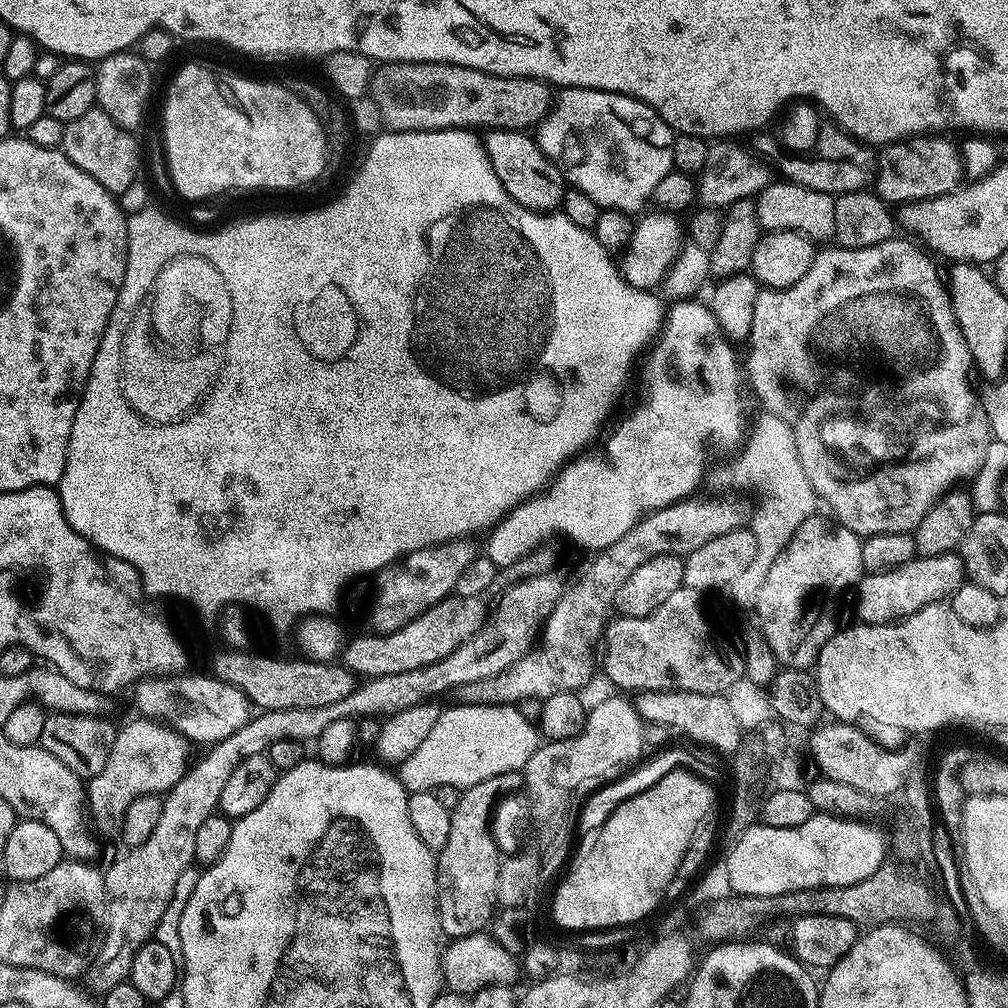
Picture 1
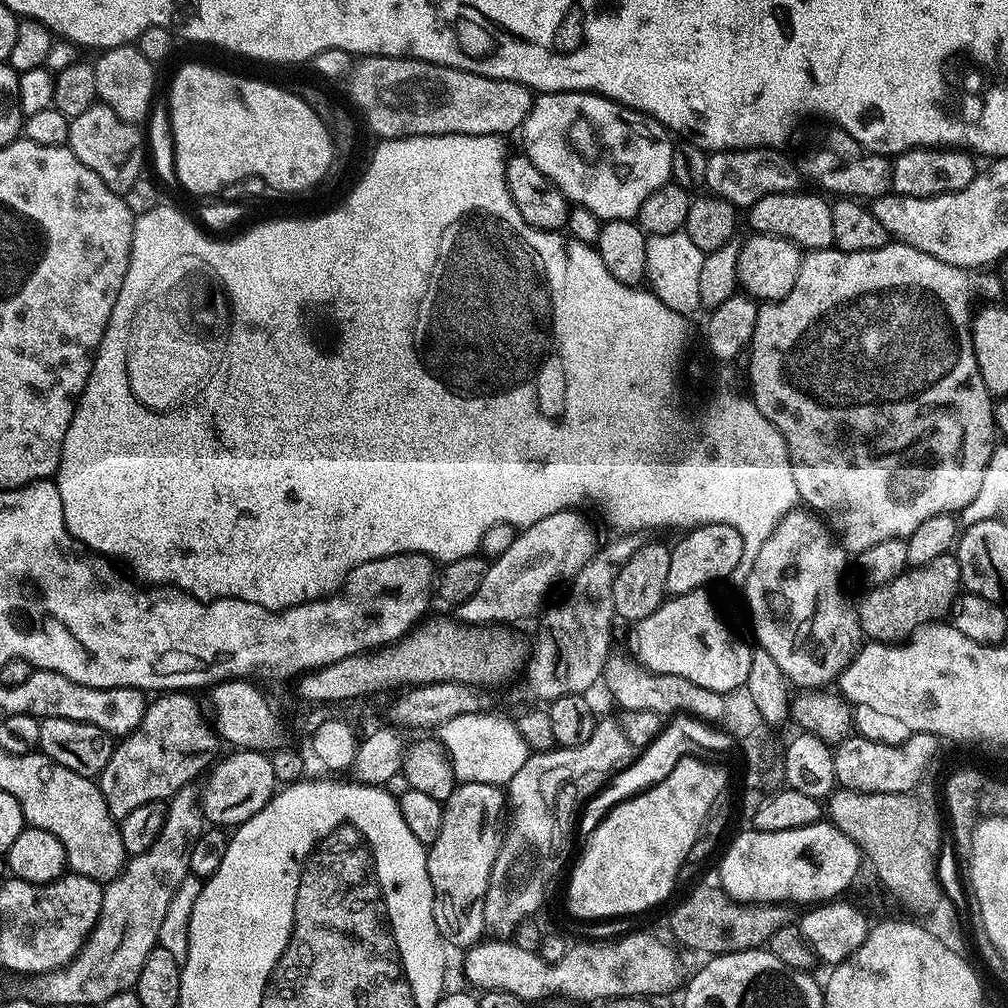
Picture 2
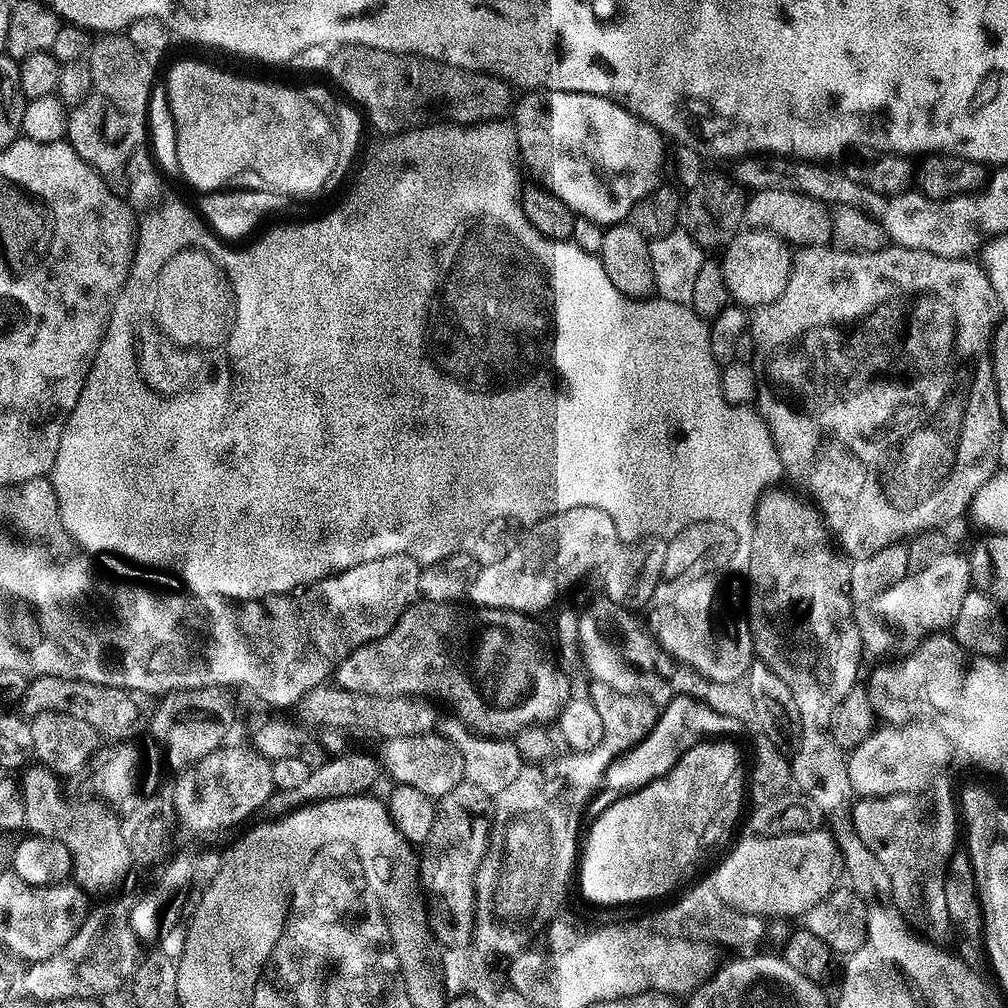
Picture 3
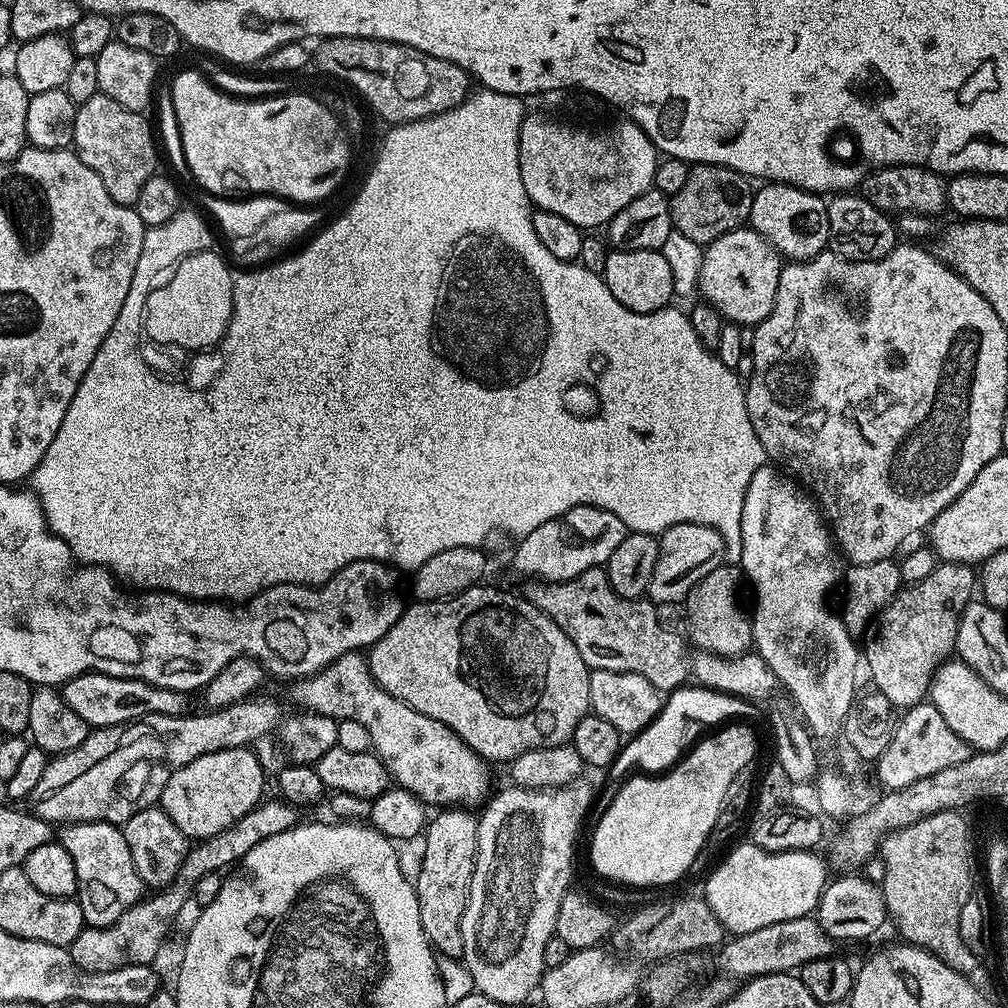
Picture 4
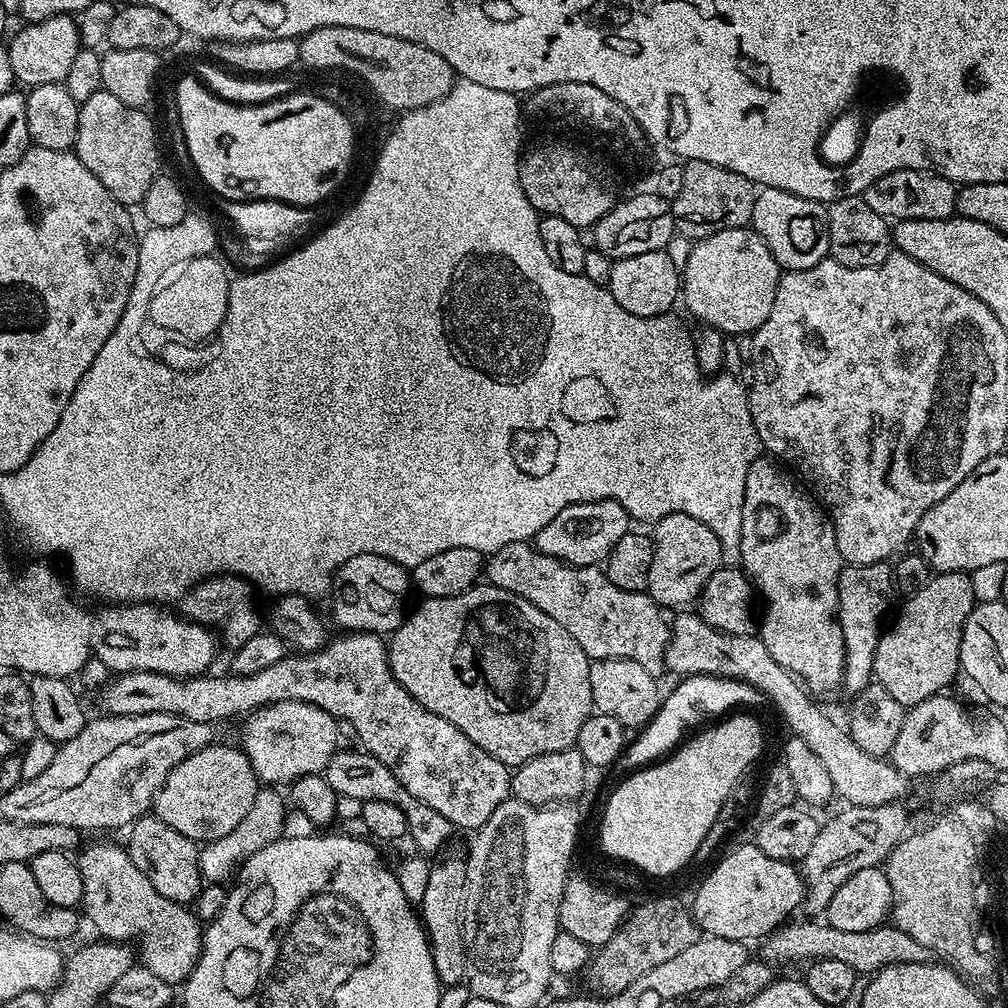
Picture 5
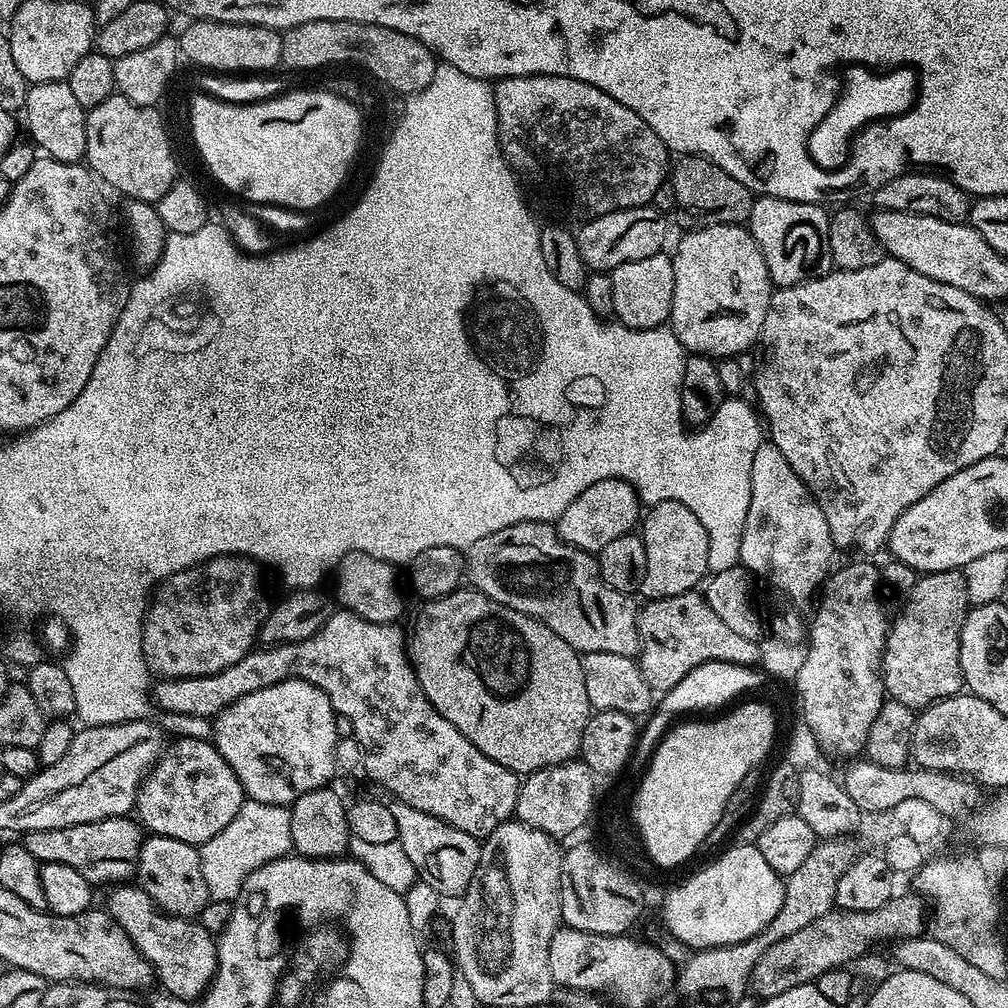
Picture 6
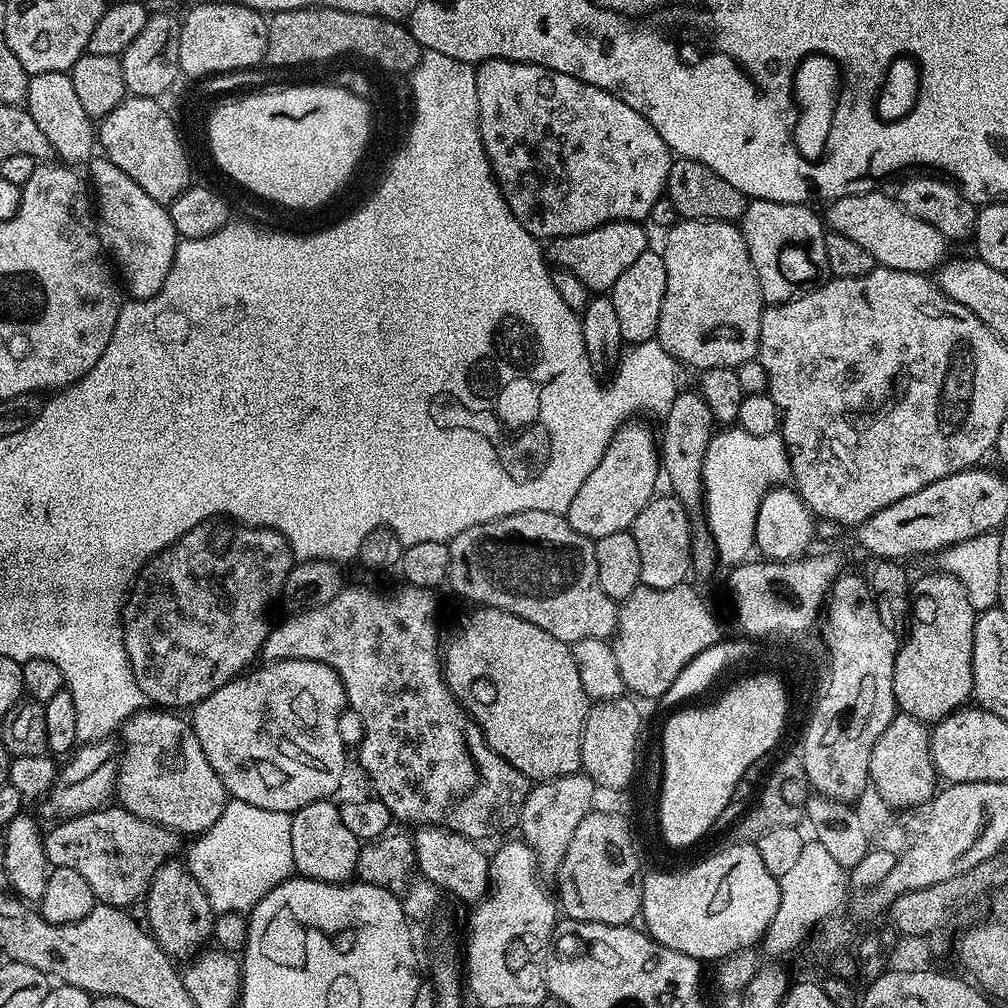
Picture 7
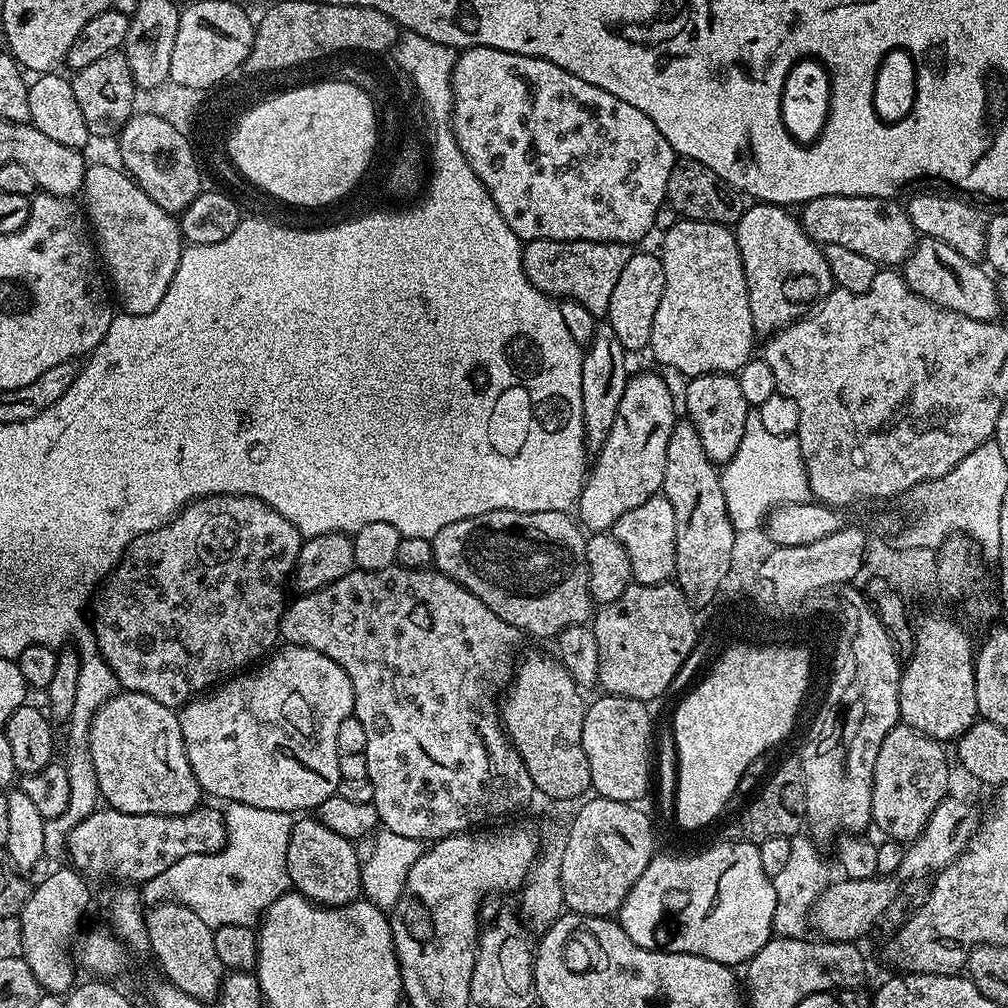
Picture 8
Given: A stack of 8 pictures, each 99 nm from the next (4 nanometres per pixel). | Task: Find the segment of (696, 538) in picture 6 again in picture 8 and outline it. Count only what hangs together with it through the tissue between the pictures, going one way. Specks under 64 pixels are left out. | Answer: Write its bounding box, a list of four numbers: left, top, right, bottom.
[614,494,676,584]

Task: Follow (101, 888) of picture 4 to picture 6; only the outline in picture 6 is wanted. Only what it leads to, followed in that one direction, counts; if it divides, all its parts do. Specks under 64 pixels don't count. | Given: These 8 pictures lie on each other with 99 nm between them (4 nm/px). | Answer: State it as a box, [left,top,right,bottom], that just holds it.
[106,882,216,1002]

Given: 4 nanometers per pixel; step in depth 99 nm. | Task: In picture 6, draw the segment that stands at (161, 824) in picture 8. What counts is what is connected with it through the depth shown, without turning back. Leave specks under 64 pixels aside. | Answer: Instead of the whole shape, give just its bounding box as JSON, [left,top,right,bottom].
[22,816,145,886]

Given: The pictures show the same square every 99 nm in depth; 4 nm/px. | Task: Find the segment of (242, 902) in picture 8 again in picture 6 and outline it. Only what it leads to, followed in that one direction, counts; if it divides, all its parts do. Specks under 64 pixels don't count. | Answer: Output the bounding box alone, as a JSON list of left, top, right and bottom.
[199,800,291,901]

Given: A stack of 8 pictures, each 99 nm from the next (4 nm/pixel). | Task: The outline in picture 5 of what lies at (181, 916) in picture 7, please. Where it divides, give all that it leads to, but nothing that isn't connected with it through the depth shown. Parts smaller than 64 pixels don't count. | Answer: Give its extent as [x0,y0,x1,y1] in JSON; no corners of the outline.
[126,814,202,905]

